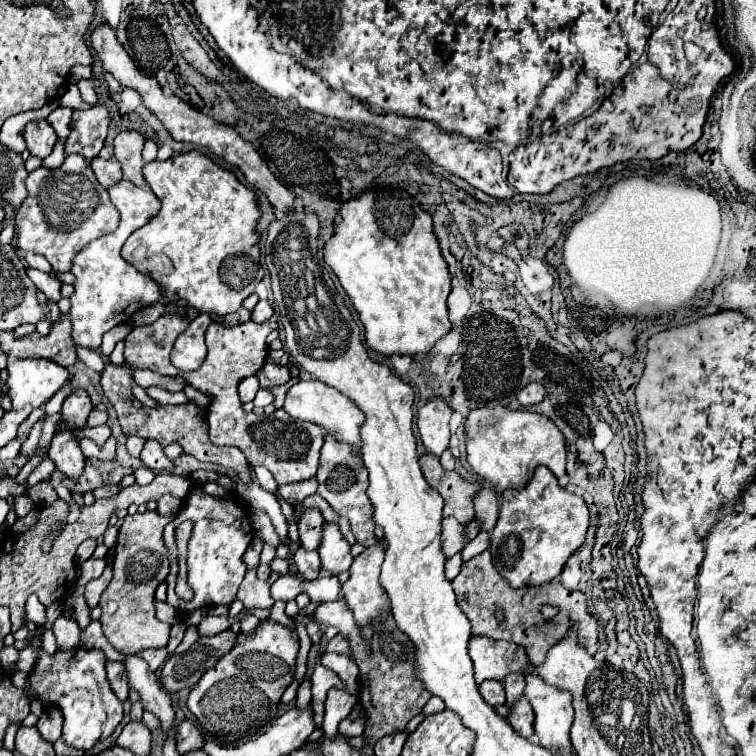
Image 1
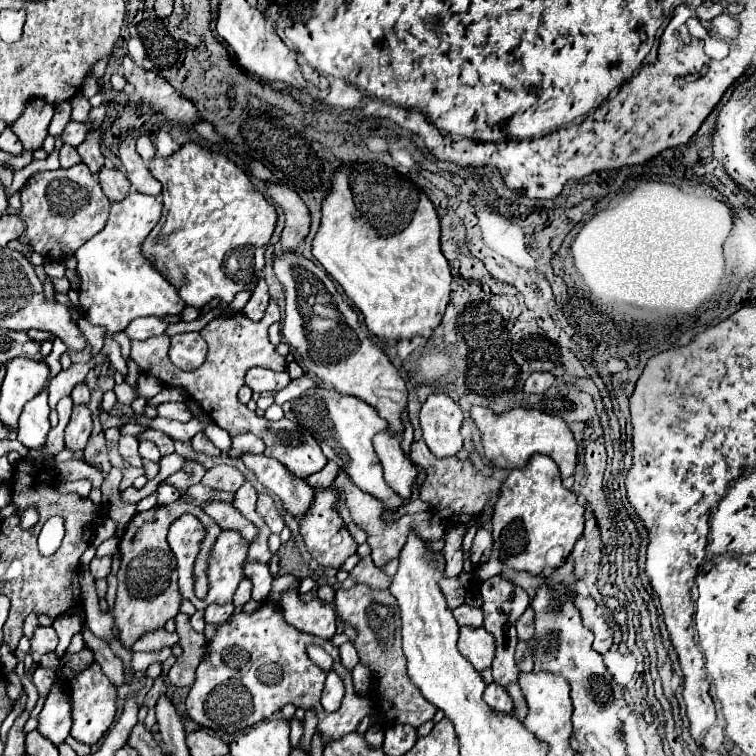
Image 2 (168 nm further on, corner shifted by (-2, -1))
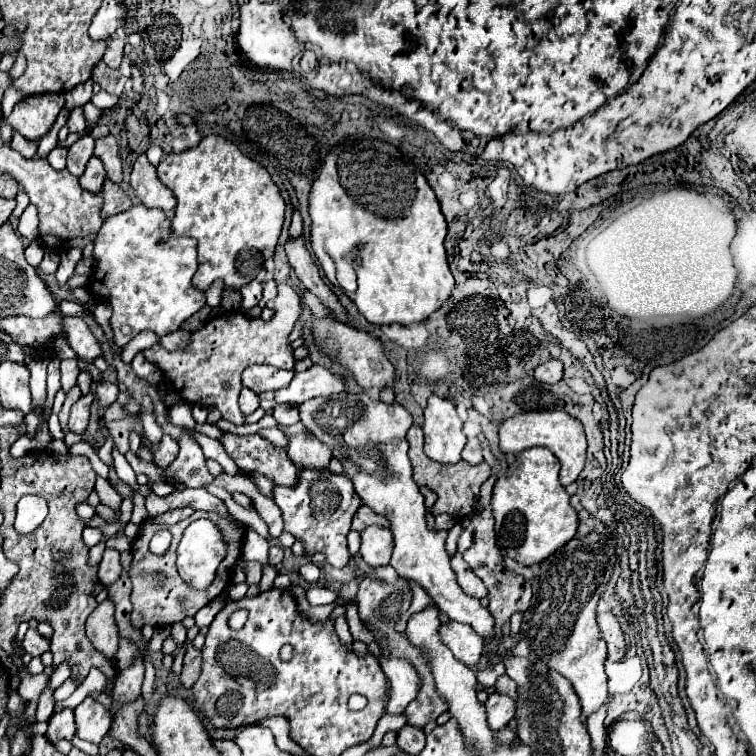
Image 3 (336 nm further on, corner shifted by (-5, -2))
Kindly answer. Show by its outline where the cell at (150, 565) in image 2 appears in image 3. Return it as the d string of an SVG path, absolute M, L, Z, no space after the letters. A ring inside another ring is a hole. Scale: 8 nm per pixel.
M208 513L208 519L214 521L214 523L220 527L220 531L222 531L222 535L224 535L224 539L226 539L226 543L228 543L228 555L226 555L226 559L222 559L222 563L220 563L220 567L218 567L218 571L216 571L216 579L214 579L214 583L212 583L206 591L194 591L194 589L190 589L190 587L182 581L182 577L178 575L178 571L176 571L176 545L178 545L180 537L182 537L182 531L194 521L194 517L190 515L190 517L186 517L186 519L182 519L180 523L174 523L174 525L142 523L140 533L138 533L138 537L134 539L132 549L130 549L132 555L134 555L132 567L130 567L130 571L128 571L128 573L130 573L130 579L132 579L132 605L134 605L132 615L130 615L132 627L142 629L144 625L152 625L152 627L174 625L174 623L182 621L182 619L188 617L188 615L196 615L198 609L202 609L206 603L210 603L214 597L218 597L218 595L228 587L234 561L240 557L242 531L236 531L236 527L234 527L230 521L222 519L222 517L212 517L212 513ZM160 529L168 529L168 531L172 533L172 545L170 545L170 549L166 551L166 555L152 555L150 549L148 549L148 543L150 543L150 539L154 537L154 533L160 531Z

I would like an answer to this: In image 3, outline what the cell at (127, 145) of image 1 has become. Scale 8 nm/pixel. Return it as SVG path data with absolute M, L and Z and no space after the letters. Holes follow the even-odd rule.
M146 153L138 155L132 167L130 185L146 207L160 207L162 211L172 211L176 207L172 191L158 179L156 169L146 159Z

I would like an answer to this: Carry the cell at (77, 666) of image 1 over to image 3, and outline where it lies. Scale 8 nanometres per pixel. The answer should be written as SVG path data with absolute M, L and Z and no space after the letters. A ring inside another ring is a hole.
M86 697L74 709L74 713L76 713L76 735L90 743L100 743L112 725L110 711L92 697Z

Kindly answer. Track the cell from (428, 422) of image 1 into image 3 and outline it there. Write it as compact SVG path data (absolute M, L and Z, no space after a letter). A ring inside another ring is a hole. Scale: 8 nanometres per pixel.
M432 395L428 399L428 407L424 409L424 453L434 459L434 461L440 461L440 463L458 463L462 457L462 449L466 445L466 435L462 433L462 421L456 413L456 407L444 399L444 397L438 397L438 395Z

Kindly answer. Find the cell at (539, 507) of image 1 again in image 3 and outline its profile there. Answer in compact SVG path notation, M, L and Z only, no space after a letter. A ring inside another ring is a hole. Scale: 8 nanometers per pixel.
M534 447L534 449L526 449L526 451L518 453L514 457L514 463L508 467L506 475L496 481L490 507L492 507L492 515L496 519L496 527L494 527L496 543L504 557L510 557L526 567L538 565L542 559L550 557L558 547L564 547L576 535L578 515L570 503L570 495L558 481L558 473L560 473L560 463L558 463L556 455L550 449Z

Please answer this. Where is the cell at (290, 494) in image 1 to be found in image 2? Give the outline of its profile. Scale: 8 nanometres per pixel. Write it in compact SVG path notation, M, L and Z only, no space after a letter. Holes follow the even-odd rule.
M327 462L325 468L319 470L317 474L311 474L311 476L307 478L307 482L311 482L313 488L315 488L315 486L331 486L339 472L341 472L341 470L339 470L339 466L337 466L335 462Z

